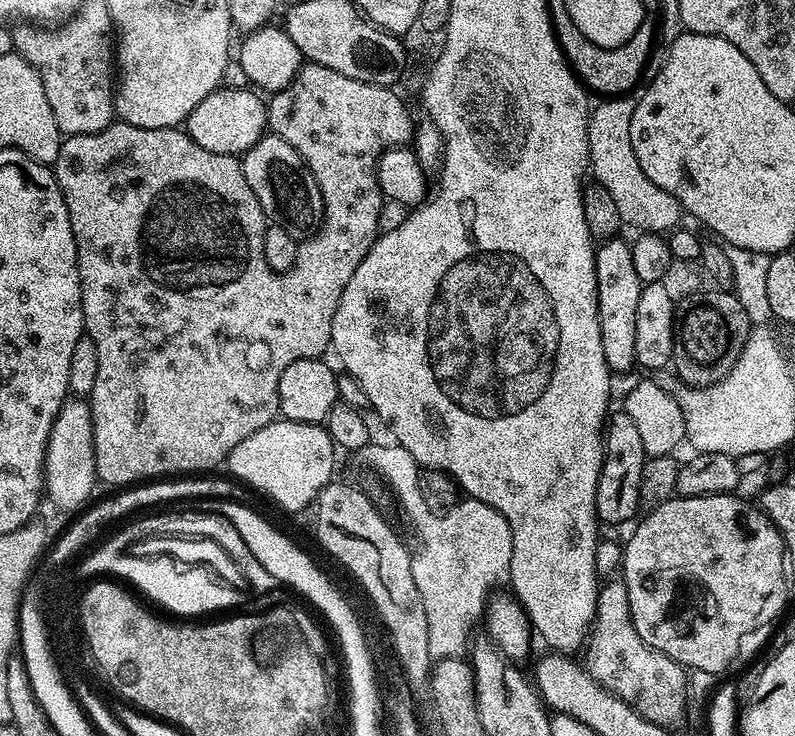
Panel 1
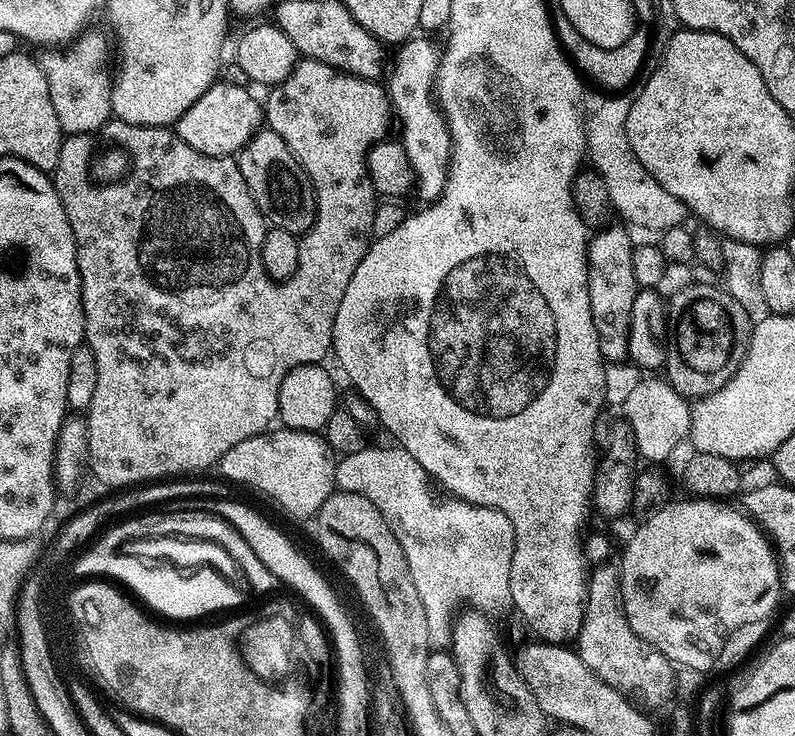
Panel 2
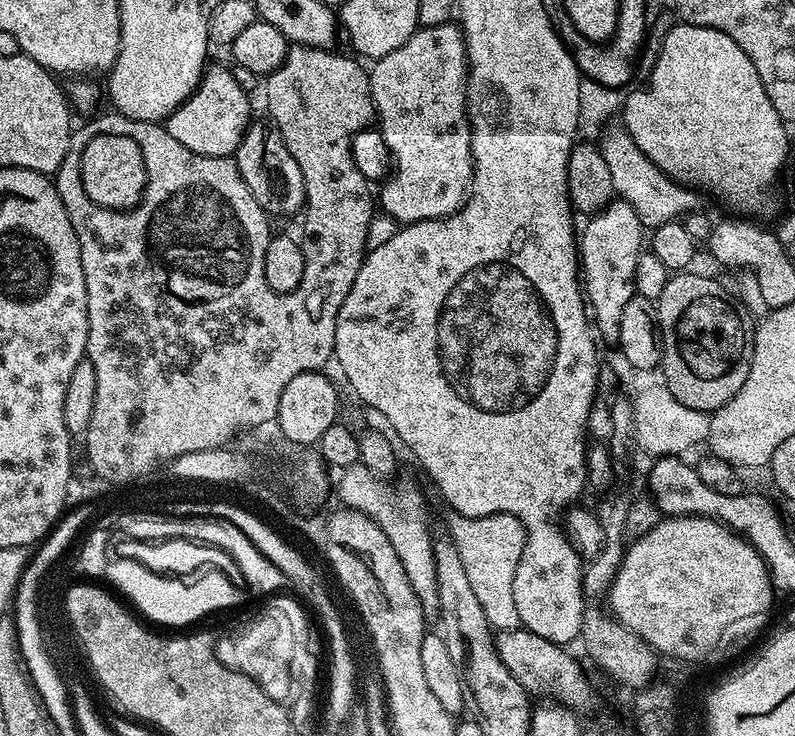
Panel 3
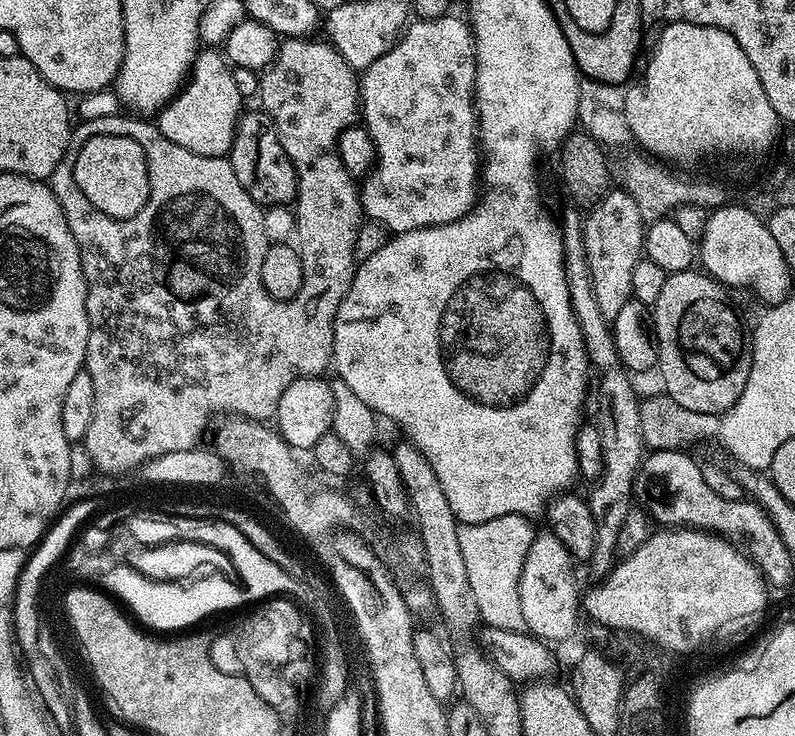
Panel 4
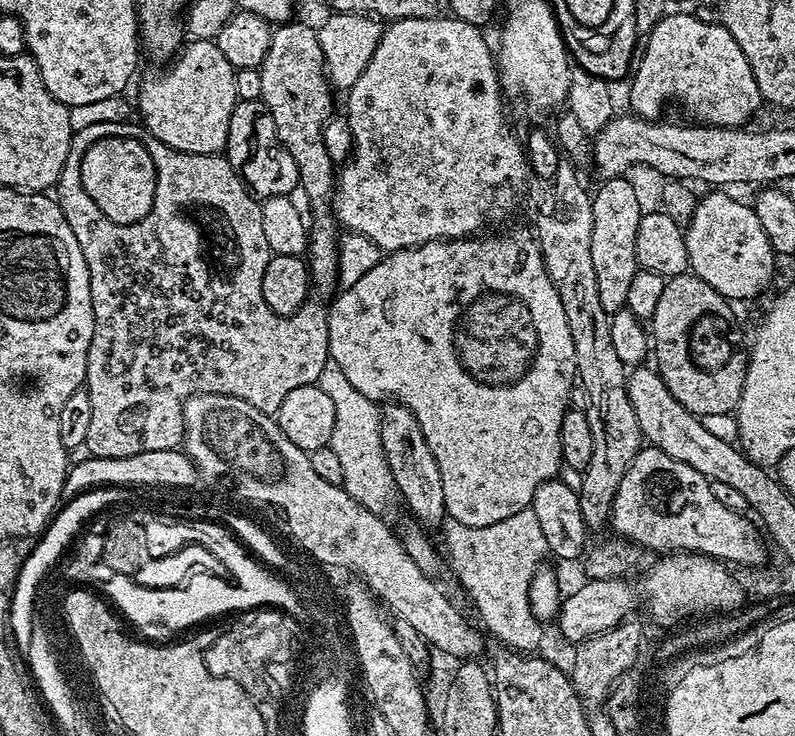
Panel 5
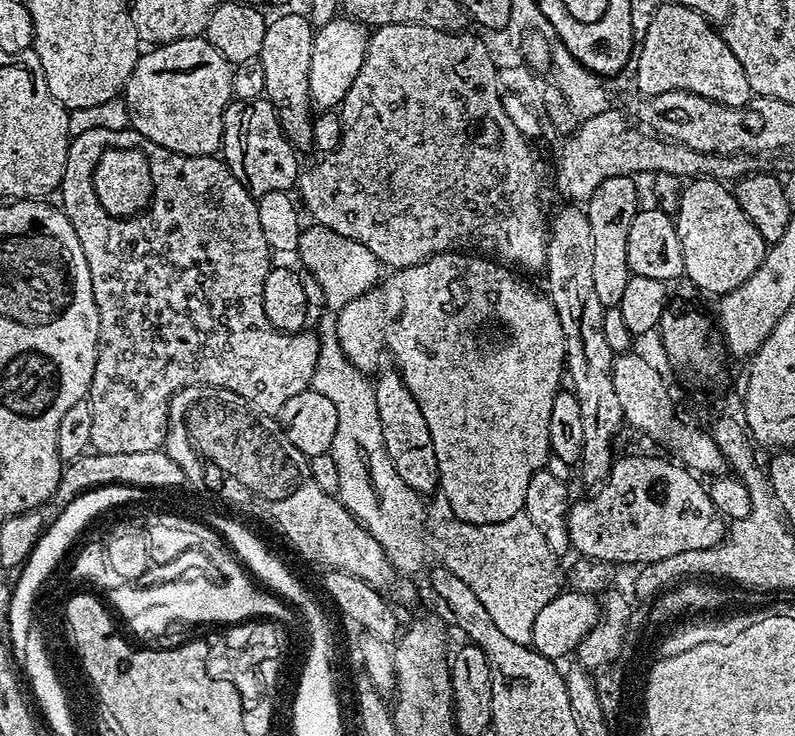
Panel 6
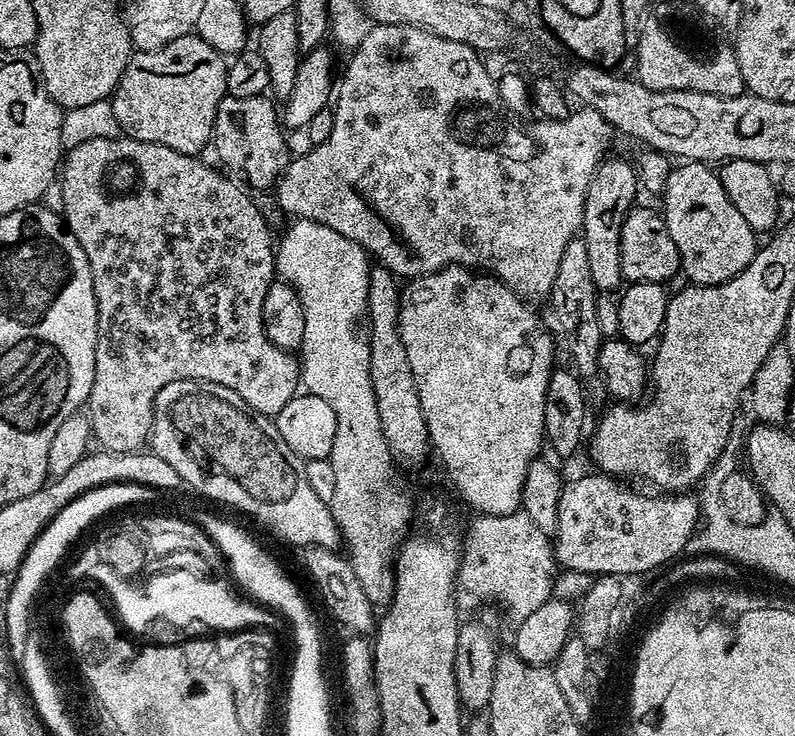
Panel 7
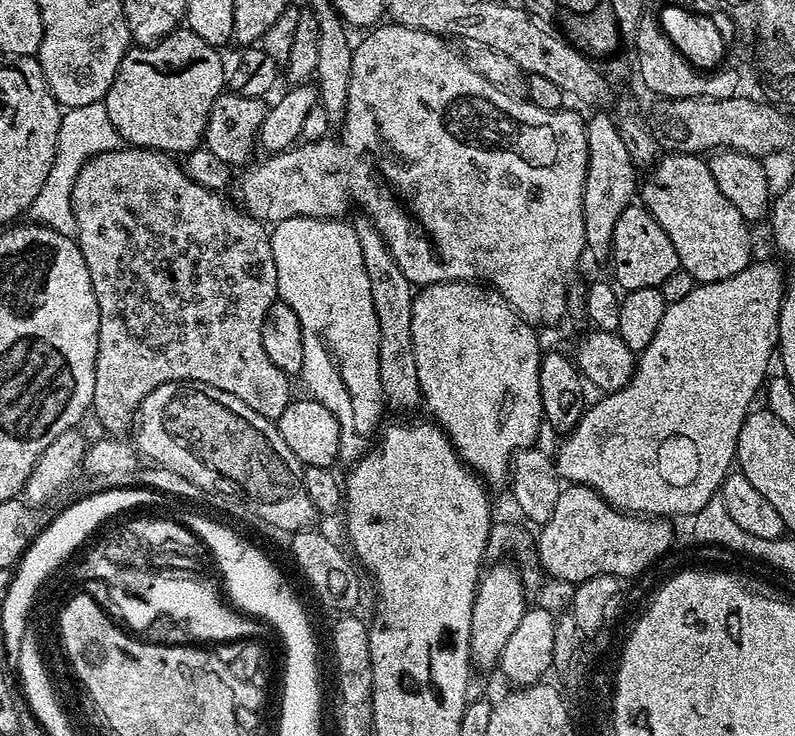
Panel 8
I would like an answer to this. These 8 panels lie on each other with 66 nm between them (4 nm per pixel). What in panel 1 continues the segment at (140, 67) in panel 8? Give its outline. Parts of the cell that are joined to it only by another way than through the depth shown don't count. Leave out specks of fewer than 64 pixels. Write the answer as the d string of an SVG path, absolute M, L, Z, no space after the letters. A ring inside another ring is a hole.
M219 87L210 93L194 110L188 115L186 131L202 150L214 150L214 154L232 155L243 157L250 146L257 144L266 135L269 127L268 110L269 105L262 99L259 91L247 88Z

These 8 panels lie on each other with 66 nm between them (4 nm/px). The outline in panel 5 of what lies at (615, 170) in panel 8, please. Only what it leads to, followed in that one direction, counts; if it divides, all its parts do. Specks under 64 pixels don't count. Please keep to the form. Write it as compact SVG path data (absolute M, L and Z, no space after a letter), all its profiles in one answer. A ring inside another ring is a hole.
M628 178L605 180L599 186L601 188L592 196L594 234L590 238L590 254L594 261L594 278L598 278L598 299L602 302L602 310L611 314L625 307L626 293L638 271L634 238L638 238L642 197Z

